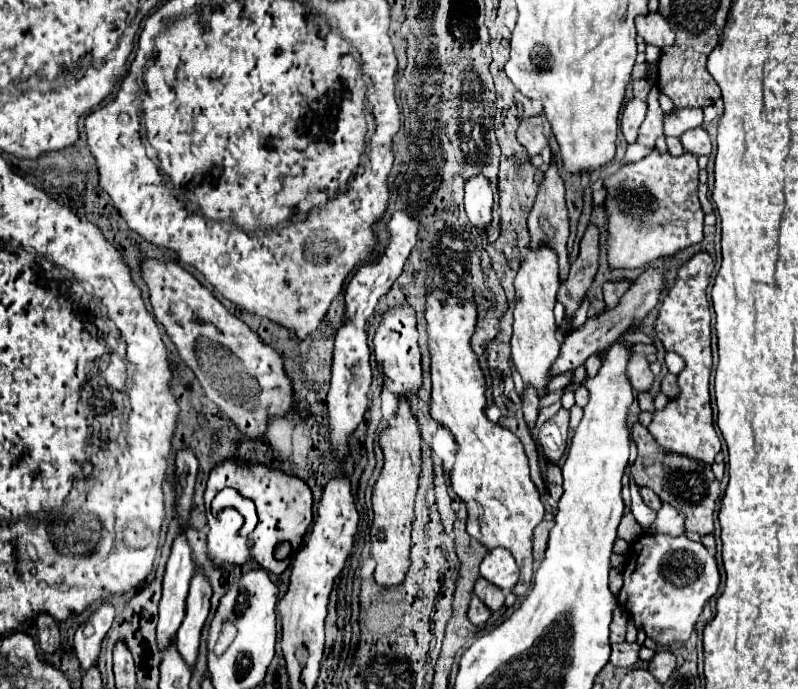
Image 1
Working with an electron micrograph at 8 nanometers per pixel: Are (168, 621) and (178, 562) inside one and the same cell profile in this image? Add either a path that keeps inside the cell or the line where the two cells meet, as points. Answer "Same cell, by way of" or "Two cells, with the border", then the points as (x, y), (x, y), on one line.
Same cell, by way of (166, 605)

